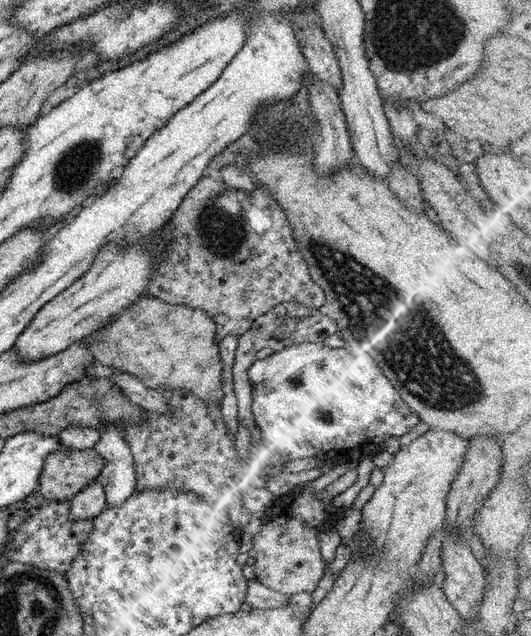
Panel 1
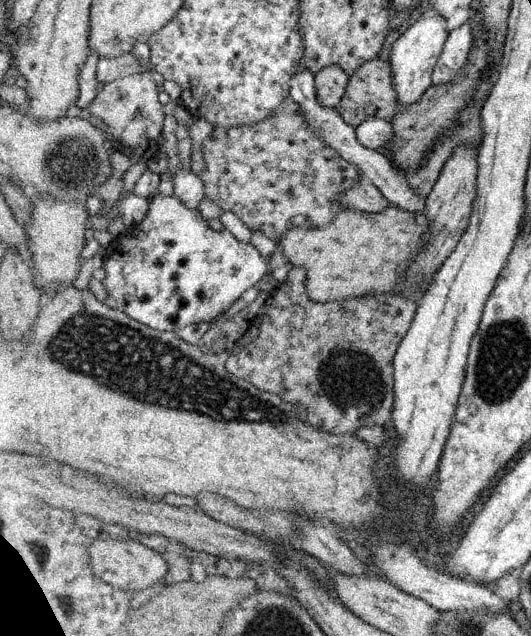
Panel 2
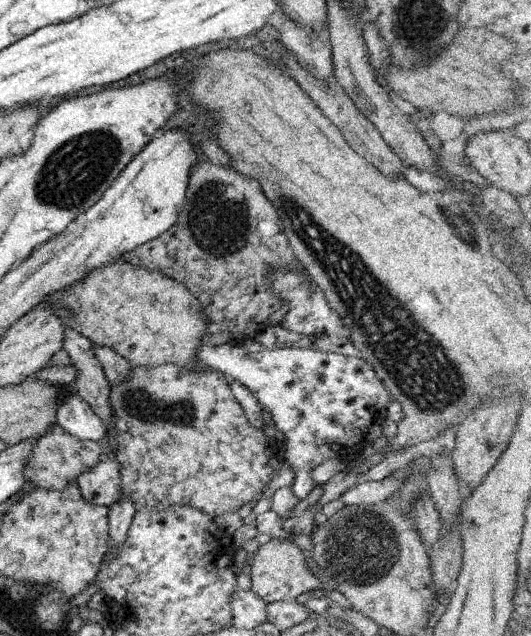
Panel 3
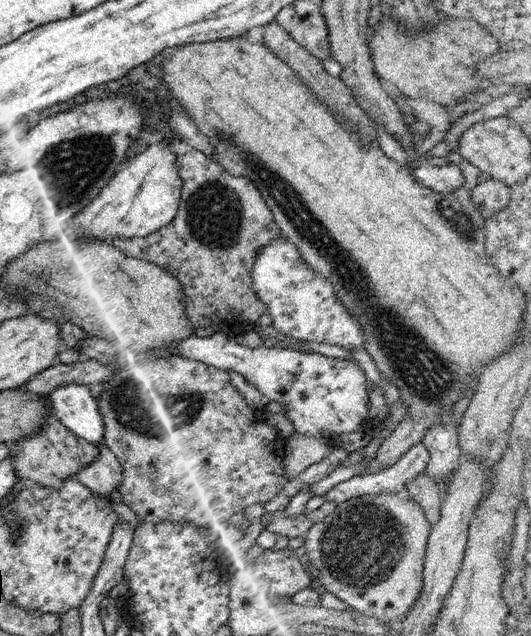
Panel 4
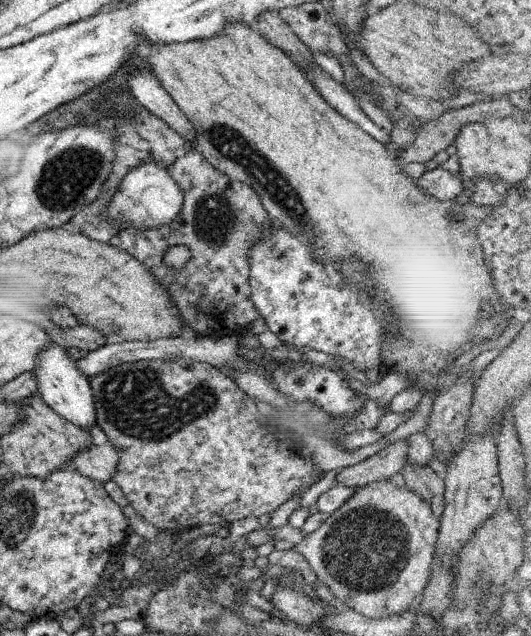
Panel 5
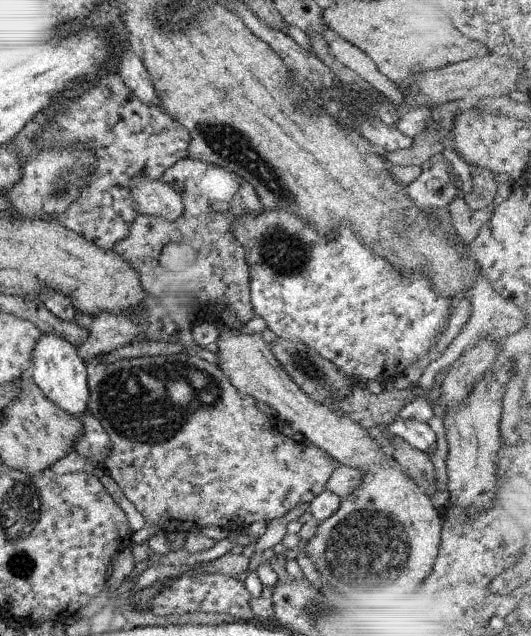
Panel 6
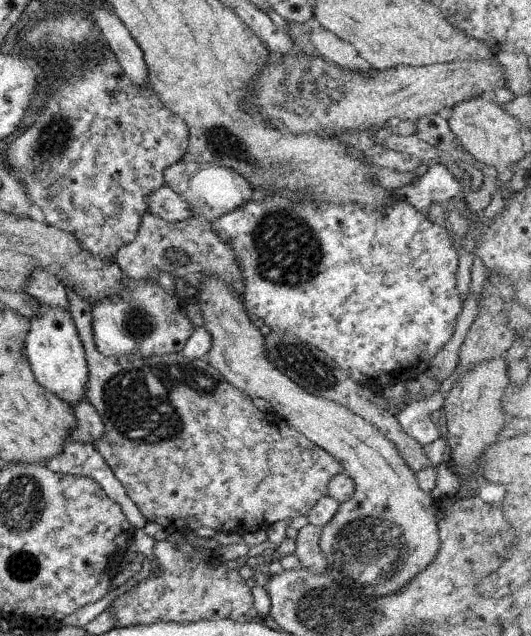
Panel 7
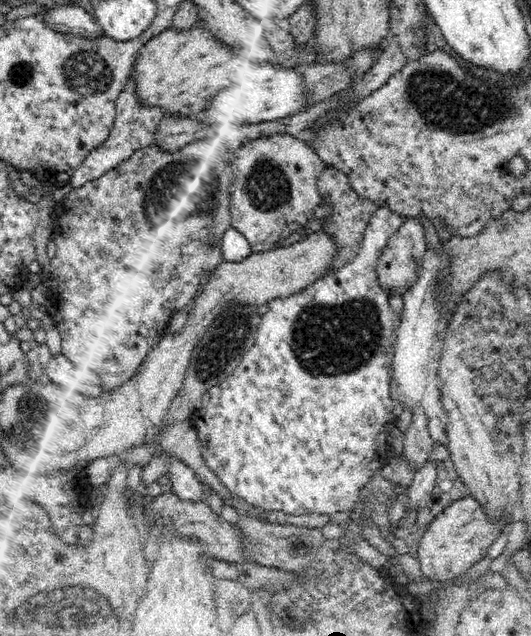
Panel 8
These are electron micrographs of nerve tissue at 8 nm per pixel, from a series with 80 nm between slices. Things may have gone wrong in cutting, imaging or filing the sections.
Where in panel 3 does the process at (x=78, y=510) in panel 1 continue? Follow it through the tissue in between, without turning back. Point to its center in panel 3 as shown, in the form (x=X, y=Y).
(x=101, y=485)

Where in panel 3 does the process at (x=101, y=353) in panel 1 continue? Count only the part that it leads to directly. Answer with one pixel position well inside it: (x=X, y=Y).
(x=146, y=318)

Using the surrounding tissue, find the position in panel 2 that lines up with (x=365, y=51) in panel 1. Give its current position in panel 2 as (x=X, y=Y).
(x=306, y=604)

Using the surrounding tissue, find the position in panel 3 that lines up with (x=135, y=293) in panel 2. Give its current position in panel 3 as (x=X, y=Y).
(x=368, y=403)

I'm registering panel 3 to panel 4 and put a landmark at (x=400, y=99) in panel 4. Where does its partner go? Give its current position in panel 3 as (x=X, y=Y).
(x=402, y=102)

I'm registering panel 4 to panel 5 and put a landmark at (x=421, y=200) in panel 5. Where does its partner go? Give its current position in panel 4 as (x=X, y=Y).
(x=419, y=197)

